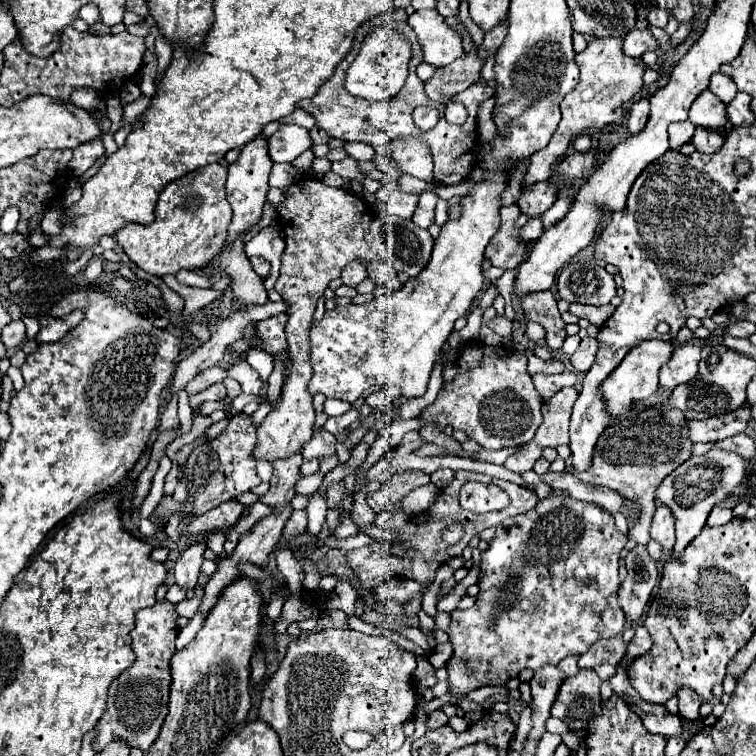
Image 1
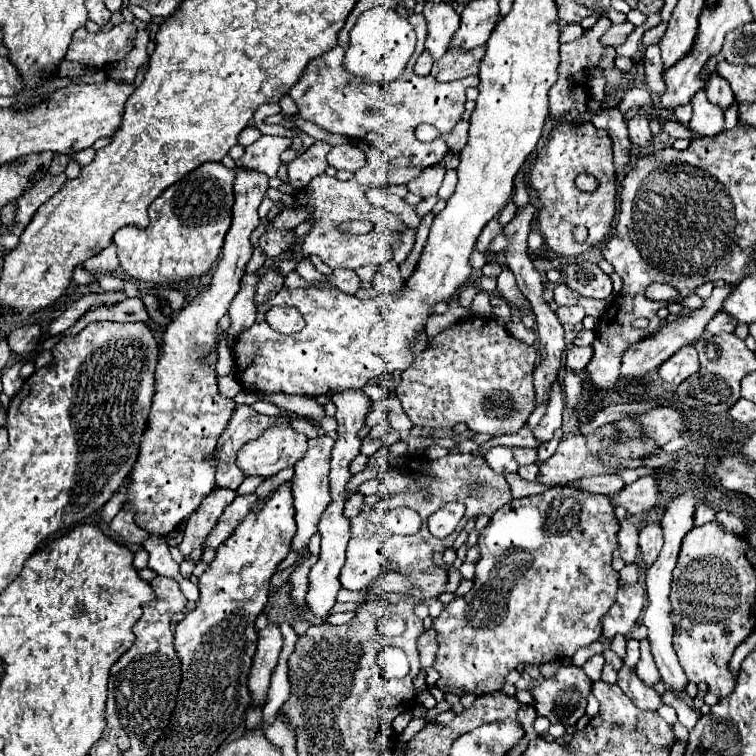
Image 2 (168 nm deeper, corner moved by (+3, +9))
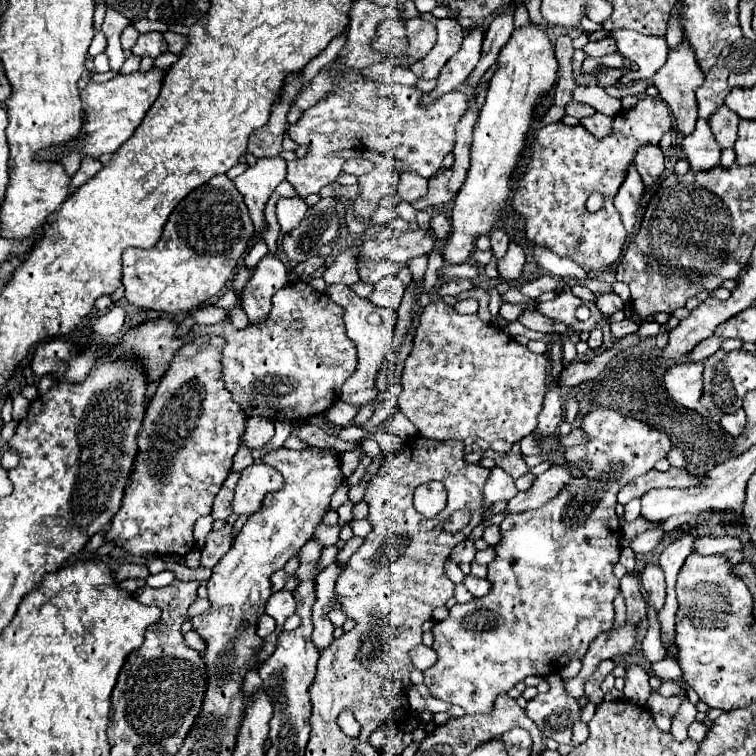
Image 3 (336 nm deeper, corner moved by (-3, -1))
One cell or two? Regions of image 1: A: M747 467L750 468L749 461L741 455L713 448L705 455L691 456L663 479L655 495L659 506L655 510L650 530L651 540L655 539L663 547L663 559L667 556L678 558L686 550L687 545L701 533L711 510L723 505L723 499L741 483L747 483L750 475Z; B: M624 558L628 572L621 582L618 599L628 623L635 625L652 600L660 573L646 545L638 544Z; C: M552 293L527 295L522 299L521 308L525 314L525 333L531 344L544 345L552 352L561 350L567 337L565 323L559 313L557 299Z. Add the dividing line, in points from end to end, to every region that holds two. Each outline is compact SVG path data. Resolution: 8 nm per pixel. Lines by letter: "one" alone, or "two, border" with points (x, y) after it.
A: two, border (659, 505), (664, 505), (671, 512), (675, 520), (675, 540), (671, 548), (672, 555)
B: one
C: two, border (526, 321), (536, 321), (544, 328), (544, 342)

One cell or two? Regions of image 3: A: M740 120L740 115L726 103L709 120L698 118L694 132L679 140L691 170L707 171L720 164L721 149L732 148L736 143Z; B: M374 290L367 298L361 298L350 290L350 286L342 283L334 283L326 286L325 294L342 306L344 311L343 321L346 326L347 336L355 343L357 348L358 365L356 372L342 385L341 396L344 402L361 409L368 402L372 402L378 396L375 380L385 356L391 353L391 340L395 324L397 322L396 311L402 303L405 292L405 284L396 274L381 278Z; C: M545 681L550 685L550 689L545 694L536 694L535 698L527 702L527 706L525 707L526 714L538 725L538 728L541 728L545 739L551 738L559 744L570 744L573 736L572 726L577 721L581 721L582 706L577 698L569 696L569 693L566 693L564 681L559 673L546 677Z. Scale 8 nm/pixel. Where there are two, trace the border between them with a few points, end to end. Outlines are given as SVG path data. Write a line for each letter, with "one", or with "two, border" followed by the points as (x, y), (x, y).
A: two, border (709, 120), (709, 127), (714, 139), (721, 148)
B: two, border (367, 299), (376, 305), (395, 311)
C: one

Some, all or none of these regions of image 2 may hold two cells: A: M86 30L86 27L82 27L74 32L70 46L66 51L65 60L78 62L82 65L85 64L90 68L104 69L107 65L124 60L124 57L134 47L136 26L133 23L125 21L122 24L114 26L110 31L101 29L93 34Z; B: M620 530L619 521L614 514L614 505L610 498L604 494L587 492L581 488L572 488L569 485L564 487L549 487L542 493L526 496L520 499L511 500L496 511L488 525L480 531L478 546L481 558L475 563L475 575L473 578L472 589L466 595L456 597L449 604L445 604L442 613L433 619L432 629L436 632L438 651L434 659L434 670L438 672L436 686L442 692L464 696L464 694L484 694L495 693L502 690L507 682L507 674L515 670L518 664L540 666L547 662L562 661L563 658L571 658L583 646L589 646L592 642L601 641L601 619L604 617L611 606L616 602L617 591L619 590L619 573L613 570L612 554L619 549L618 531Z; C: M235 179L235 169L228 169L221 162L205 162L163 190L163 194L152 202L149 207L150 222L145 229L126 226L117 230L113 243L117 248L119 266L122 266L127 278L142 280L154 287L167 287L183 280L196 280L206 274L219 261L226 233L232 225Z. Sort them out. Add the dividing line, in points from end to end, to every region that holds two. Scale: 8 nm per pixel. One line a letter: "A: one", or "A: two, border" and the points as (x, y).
A: one
B: one
C: one

